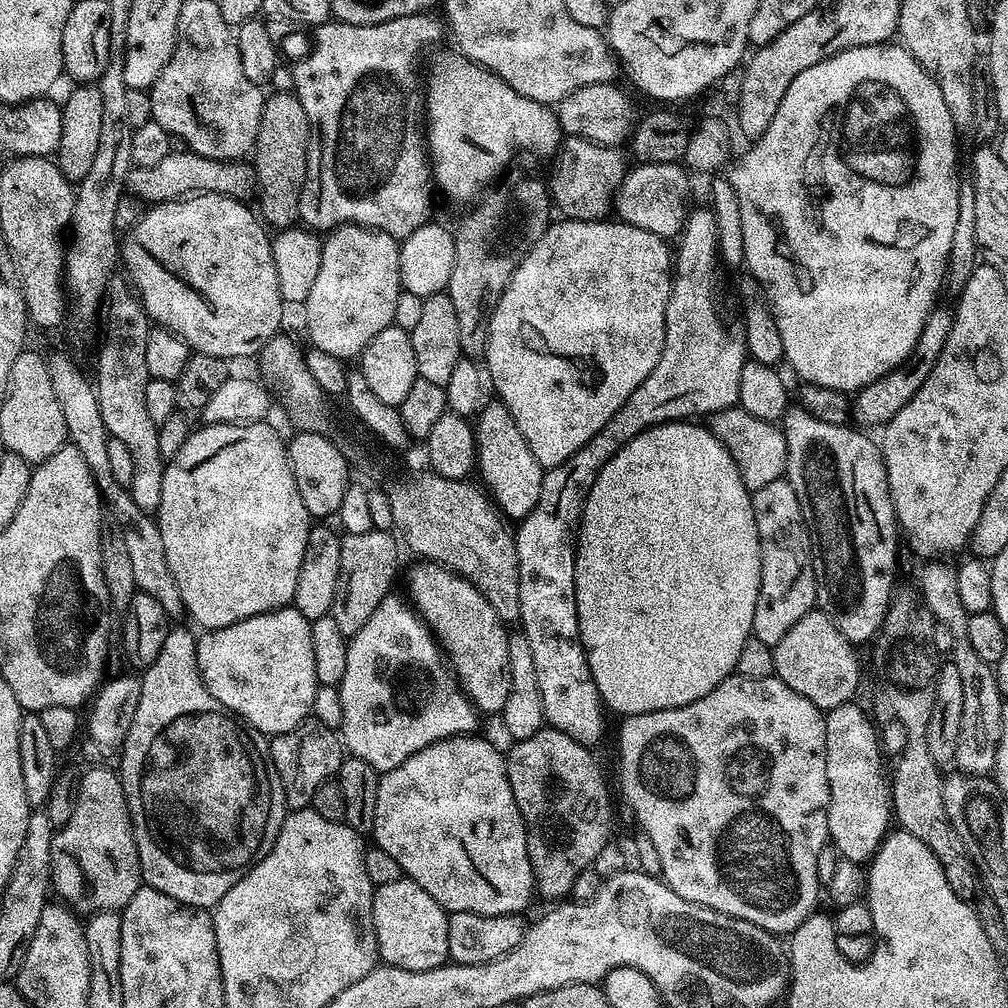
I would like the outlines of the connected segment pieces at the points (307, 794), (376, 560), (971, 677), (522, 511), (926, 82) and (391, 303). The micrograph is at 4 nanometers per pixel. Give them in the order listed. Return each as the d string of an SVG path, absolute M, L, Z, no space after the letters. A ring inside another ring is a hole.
M309 718L286 734L271 737L272 761L278 770L278 778L284 787L284 802L289 809L309 807L318 786L337 775L346 752L341 737L333 729L332 732L322 721Z
M372 529L364 534L347 534L341 537L341 565L339 567L338 589L335 590L334 606L329 615L337 623L338 630L350 638L362 630L382 598L389 595L398 564L398 546L390 532Z
M930 562L922 566L924 568L918 580L918 590L933 619L948 625L954 637L955 644L950 653L950 662L957 667L962 687L962 715L955 751L955 767L963 775L986 776L995 769L997 744L1001 740L1002 732L1001 706L1004 696L996 680L993 665L984 663L970 644L967 636L970 614L958 598L956 571L953 567L948 568L943 564L945 563Z
M485 403L484 408L475 417L474 431L475 463L478 465L481 478L488 483L487 491L491 499L509 521L525 520L534 510L534 506L538 506L538 494L542 494L545 469L540 467L534 454L530 454L530 446L526 446L526 438L522 438L518 422L514 422L510 410L506 410L504 404Z
M896 42L867 44L866 46L856 46L841 52L835 52L830 58L802 70L802 74L798 74L798 78L794 78L794 82L790 82L790 87L787 88L782 103L778 105L774 118L770 118L770 126L766 126L766 130L762 135L755 137L753 144L756 145L737 162L736 169L730 172L733 188L737 191L738 206L741 207L742 242L744 243L743 263L746 267L748 266L747 271L751 276L759 282L761 290L768 301L769 310L772 312L774 322L778 326L778 334L782 336L783 359L801 376L799 379L803 383L814 383L819 387L829 387L830 390L855 394L870 382L882 378L882 374L897 368L908 357L910 350L914 350L914 342L918 342L918 334L922 334L922 326L926 326L926 314L930 314L930 310L938 302L939 296L936 295L939 294L940 287L944 284L944 271L948 268L948 259L952 256L952 243L956 240L956 227L960 224L960 176L956 173L956 132L958 132L958 125L952 121L952 115L946 106L946 98L942 98L942 90L936 84L934 77L909 54L907 48ZM848 174L860 174L860 190L876 190L876 204L872 204L872 240L848 238L846 206L832 206L832 198L840 198L840 192L848 192Z
M341 224L340 227L331 229L327 236L328 240L326 238L323 241L318 276L314 281L314 286L310 289L309 297L302 303L302 310L304 310L304 320L308 323L308 336L312 339L313 346L325 352L328 356L337 356L340 360L348 360L351 356L353 358L359 357L376 335L381 334L382 330L386 330L387 327L394 324L393 320L397 309L398 296L402 291L400 286L400 244L390 234L378 232L374 228L361 228L358 224Z

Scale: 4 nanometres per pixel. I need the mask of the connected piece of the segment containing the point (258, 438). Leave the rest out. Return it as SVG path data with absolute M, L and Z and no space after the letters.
M261 422L259 424L207 424L200 426L200 429L189 431L185 444L174 455L172 460L167 461L164 466L164 473L162 474L162 502L158 509L158 523L160 525L160 533L162 534L162 546L166 546L166 562L170 566L170 574L174 574L174 582L178 582L178 594L184 603L184 612L187 615L192 615L198 623L201 624L201 629L211 630L214 628L225 628L234 622L242 622L251 616L257 616L263 612L273 612L275 608L289 607L294 598L294 590L298 586L298 566L302 566L302 554L306 554L306 538L308 531L312 529L313 521L302 504L302 497L298 492L298 486L295 484L295 476L292 473L291 463L288 461L288 449L285 441L280 441L280 436L271 428L271 423Z

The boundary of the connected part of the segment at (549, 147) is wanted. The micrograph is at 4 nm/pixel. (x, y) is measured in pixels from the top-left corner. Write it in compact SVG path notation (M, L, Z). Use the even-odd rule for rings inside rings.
M459 62L444 68L436 84L427 85L428 145L437 187L452 200L475 201L485 188L505 171L512 160L512 152L526 148L540 156L551 157L562 143L560 124L551 107L539 104L518 94L502 78L478 64Z

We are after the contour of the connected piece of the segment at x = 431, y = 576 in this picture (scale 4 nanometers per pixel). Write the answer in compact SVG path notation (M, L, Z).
M420 564L412 580L412 588L416 591L415 607L448 653L451 665L473 705L481 713L503 713L510 694L509 629L498 618L494 606L486 602L484 595L471 582L439 564Z

